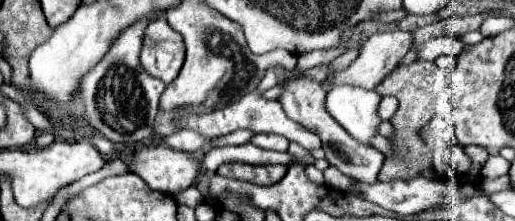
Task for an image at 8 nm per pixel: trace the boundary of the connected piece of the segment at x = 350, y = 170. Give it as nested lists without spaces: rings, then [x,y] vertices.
[[[298,77],[288,81],[284,87],[282,97],[278,99],[284,107],[284,111],[288,113],[290,119],[298,121],[300,125],[308,127],[310,131],[314,131],[320,141],[322,141],[322,149],[326,151],[326,161],[330,165],[334,165],[336,169],[340,169],[346,177],[354,179],[354,181],[364,181],[364,183],[374,183],[378,179],[378,171],[384,163],[384,153],[380,153],[378,149],[374,149],[372,145],[362,145],[360,141],[354,141],[354,137],[350,137],[350,133],[346,133],[346,129],[342,129],[324,109],[324,97],[326,97],[326,89],[316,83],[310,81],[306,77]]]

